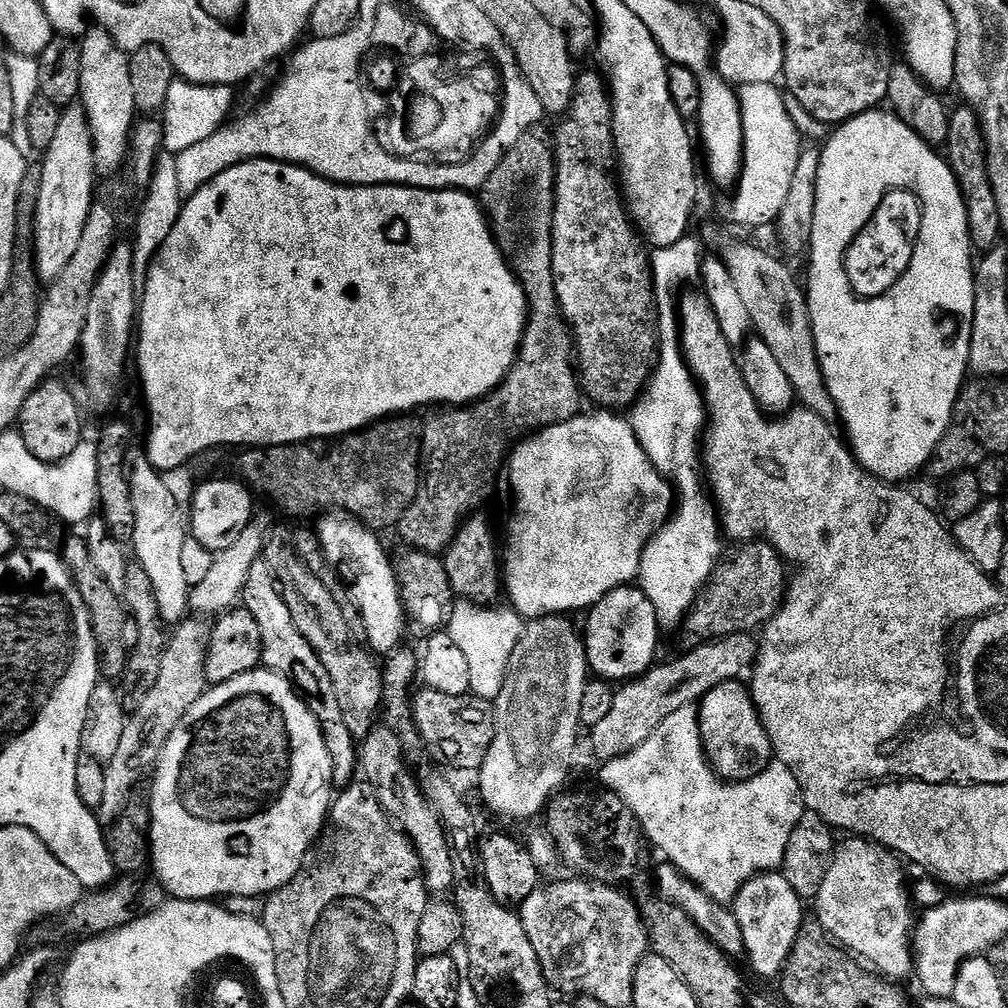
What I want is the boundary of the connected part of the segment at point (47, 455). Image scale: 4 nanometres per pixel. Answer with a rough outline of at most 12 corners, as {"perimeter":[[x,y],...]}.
{"perimeter":[[57,378],[26,398],[18,421],[47,464],[82,442],[80,404]]}

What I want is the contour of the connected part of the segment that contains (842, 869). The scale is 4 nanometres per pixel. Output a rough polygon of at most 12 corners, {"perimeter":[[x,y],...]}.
{"perimeter":[[833,851],[814,916],[879,975],[914,972],[914,900],[897,853]]}

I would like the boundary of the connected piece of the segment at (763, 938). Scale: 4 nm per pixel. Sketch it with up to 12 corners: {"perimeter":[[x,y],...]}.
{"perimeter":[[779,871],[740,888],[746,957],[776,978],[806,919]]}

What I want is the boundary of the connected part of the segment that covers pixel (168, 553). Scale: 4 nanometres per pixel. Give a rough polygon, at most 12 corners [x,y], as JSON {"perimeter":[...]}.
{"perimeter":[[147,455],[128,481],[138,526],[130,548],[160,616],[189,615],[186,516]]}

